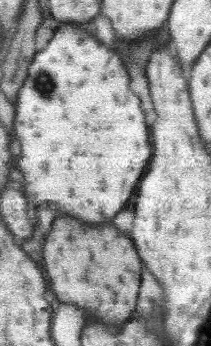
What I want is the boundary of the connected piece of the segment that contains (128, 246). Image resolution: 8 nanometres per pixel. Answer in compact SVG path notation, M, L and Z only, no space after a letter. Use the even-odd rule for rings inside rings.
M60 216L54 220L52 230L44 240L44 266L52 282L52 292L64 304L74 304L84 308L86 321L94 318L98 324L122 326L128 322L136 308L138 288L140 288L140 258L132 242L120 236L112 224L104 226L84 226L78 219ZM122 318L122 320L104 320Z

